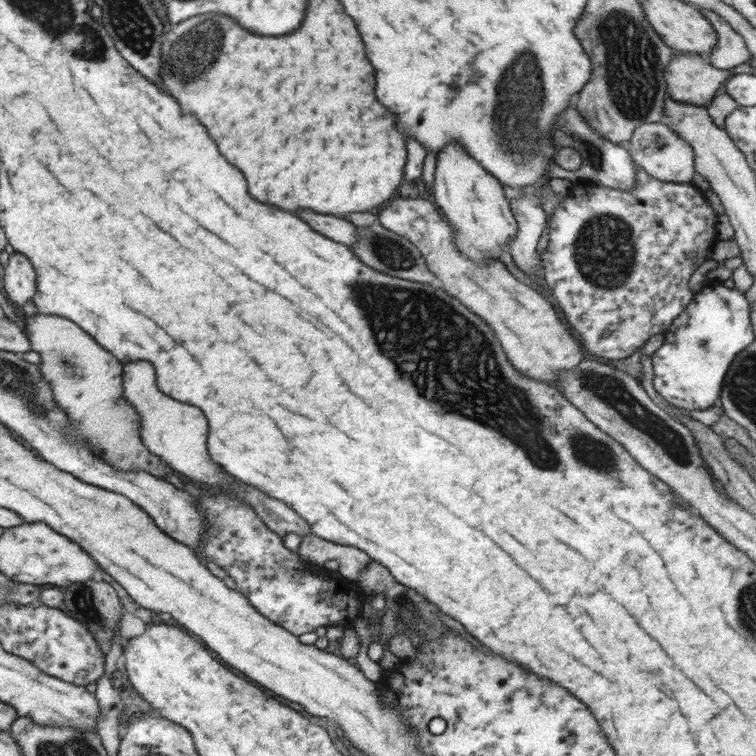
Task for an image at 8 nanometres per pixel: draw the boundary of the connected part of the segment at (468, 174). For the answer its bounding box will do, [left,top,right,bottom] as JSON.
[434,143,518,263]

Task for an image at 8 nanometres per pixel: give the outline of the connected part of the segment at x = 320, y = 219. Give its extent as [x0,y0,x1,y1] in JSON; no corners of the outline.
[296,210,357,246]

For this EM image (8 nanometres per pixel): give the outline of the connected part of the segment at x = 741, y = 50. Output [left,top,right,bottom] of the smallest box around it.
[698,9,751,70]

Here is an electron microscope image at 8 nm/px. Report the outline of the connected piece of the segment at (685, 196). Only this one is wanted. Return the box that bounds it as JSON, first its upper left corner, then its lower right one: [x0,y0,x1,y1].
[541,165,718,361]

